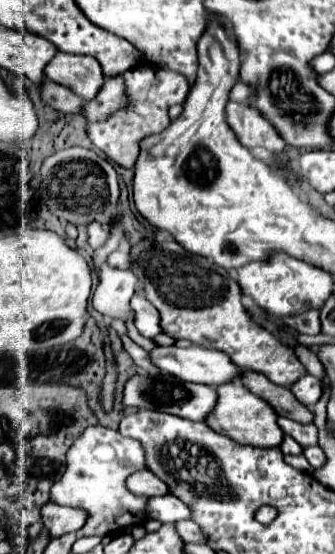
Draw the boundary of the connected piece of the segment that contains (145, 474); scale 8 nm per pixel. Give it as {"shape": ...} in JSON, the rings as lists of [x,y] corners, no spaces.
{"shape":[[[150,469],[136,471],[132,477],[128,477],[128,489],[136,495],[146,495],[146,497],[156,497],[156,495],[166,495],[170,493],[168,485],[158,479]]]}

